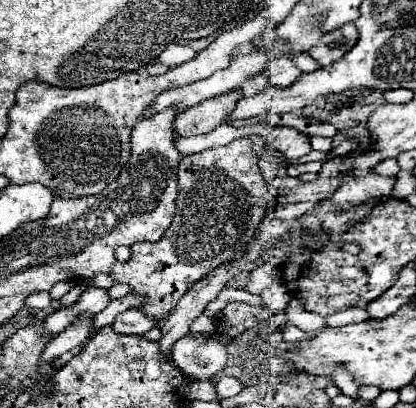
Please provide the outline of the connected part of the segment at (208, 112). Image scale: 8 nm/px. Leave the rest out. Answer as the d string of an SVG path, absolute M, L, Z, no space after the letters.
M232 91L228 95L220 95L216 99L208 99L184 113L180 113L174 119L174 129L178 129L178 135L190 137L190 135L200 135L208 133L220 123L224 123L226 115L234 109L236 101L240 99L238 91Z

